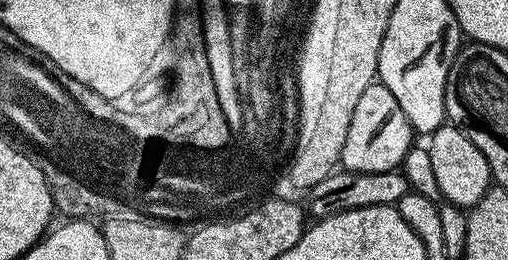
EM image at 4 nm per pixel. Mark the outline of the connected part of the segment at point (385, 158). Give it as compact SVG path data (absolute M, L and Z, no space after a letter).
M373 83L360 95L355 109L351 111L351 123L347 131L340 165L343 170L352 173L392 173L406 157L410 144L416 140L416 134L410 127L410 121L400 111L400 103L380 83Z

